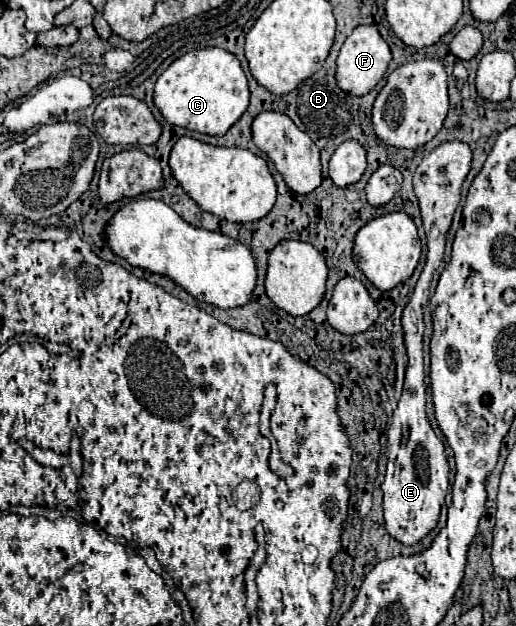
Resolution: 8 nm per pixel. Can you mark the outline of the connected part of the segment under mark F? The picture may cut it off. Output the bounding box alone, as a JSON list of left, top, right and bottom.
[337,26,391,96]

